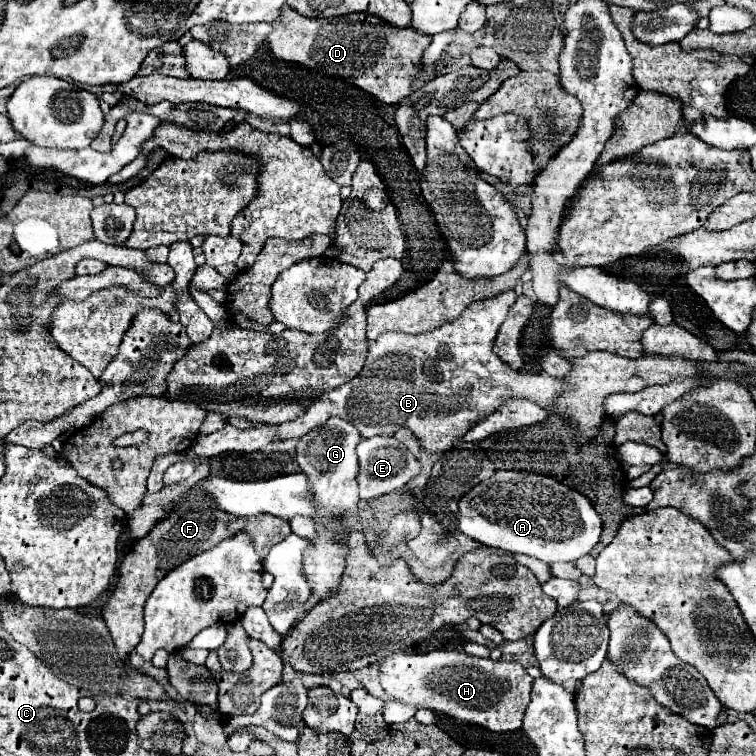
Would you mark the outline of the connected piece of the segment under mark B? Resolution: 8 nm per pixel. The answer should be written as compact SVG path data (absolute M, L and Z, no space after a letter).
M508 290L494 298L476 300L458 320L446 322L424 334L380 334L368 346L368 358L362 372L350 382L324 392L298 420L278 426L252 426L246 430L226 424L218 432L196 436L192 450L202 458L224 452L256 452L276 440L302 438L330 416L338 416L354 424L364 438L378 434L392 436L398 428L406 426L418 436L426 454L438 456L462 440L478 420L494 414L506 400L528 398L540 408L552 410L562 392L570 388L568 382L548 374L518 372L494 354L496 332L508 318L508 310L516 298L518 294Z

